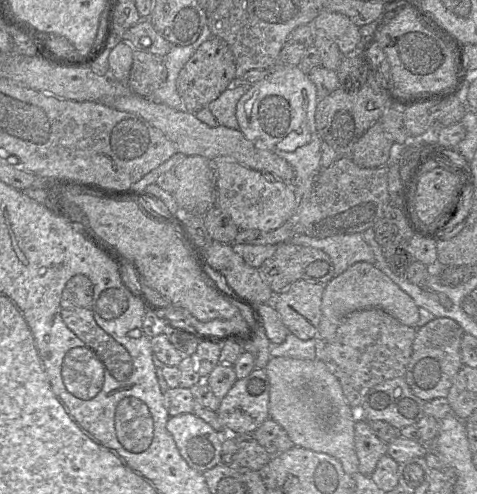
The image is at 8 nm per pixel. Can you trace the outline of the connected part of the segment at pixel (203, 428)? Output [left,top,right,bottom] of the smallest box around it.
[166,413,224,473]

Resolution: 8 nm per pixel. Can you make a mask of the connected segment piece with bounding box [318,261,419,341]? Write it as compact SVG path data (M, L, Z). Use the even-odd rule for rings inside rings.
M362 261L354 263L325 284L318 337L324 341L332 340L346 315L365 309L381 309L404 325L417 328L419 307L414 300L375 265Z

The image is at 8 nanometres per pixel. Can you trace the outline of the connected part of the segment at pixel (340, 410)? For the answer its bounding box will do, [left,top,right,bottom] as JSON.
[265,357,361,475]

